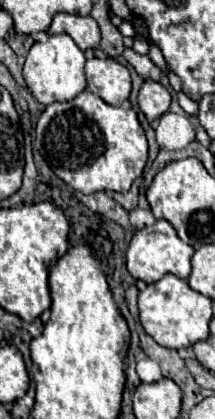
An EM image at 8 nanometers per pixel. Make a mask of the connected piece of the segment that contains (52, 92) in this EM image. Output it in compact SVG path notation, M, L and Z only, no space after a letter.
M50 35L46 43L34 43L28 51L26 63L24 63L24 81L34 95L36 101L42 105L50 105L54 101L72 101L80 91L86 89L86 77L84 77L84 53L80 47L72 41L70 35Z

